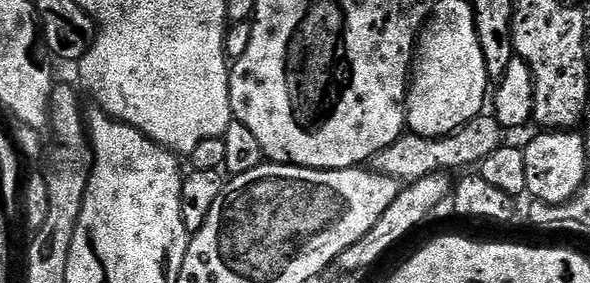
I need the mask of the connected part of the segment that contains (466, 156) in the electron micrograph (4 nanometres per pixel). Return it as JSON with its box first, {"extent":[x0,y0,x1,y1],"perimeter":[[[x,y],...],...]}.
{"extent":[370,113,506,185],"perimeter":[[[481,113],[441,139],[421,139],[419,135],[405,133],[398,141],[379,151],[371,159],[370,167],[377,175],[390,177],[401,185],[414,183],[439,172],[476,169],[482,161],[486,161],[486,157],[490,157],[490,153],[494,153],[494,149],[498,149],[505,142],[504,135],[506,128],[496,119],[495,114]]]}

